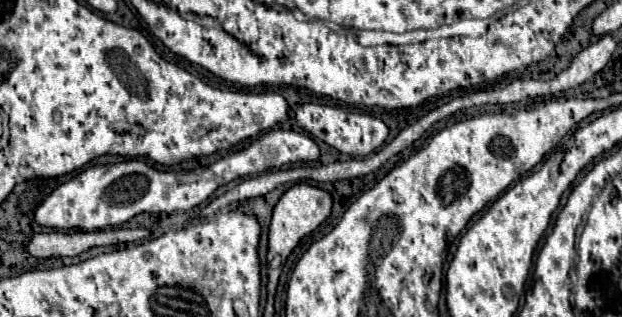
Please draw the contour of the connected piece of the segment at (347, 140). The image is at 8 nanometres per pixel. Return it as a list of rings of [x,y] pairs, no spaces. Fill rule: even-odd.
[[[305,103],[297,109],[295,119],[303,131],[307,131],[309,135],[321,139],[323,143],[327,143],[327,145],[335,147],[337,151],[351,155],[351,157],[371,155],[385,143],[385,139],[389,135],[389,129],[381,119],[375,119],[375,117],[363,115],[363,113],[349,113],[349,111],[343,111],[343,108],[335,106]]]

